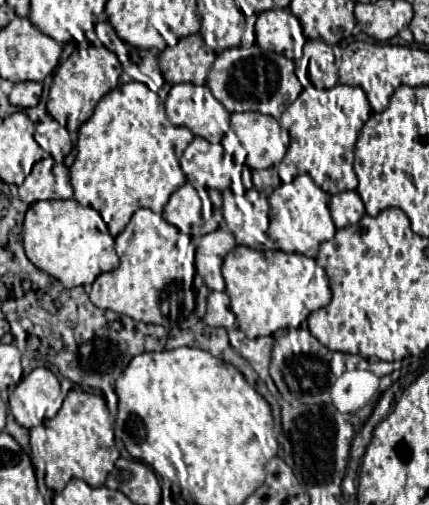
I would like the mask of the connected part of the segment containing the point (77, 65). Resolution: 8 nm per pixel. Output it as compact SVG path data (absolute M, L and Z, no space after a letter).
M86 45L74 49L74 53L54 73L50 97L46 104L48 113L70 133L78 131L78 127L92 117L96 103L118 85L120 73L122 73L122 65L118 57L104 45L100 47Z

